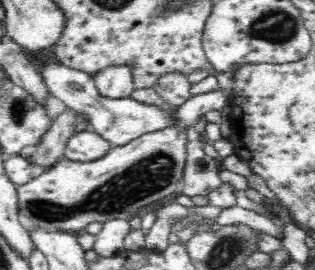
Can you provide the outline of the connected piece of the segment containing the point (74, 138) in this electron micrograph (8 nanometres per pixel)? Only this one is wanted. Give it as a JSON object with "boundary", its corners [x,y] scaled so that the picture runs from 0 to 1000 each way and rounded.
{"boundary":[[[295,478],[235,493],[213,522],[200,581],[248,600],[279,600],[333,574],[356,537]]]}

